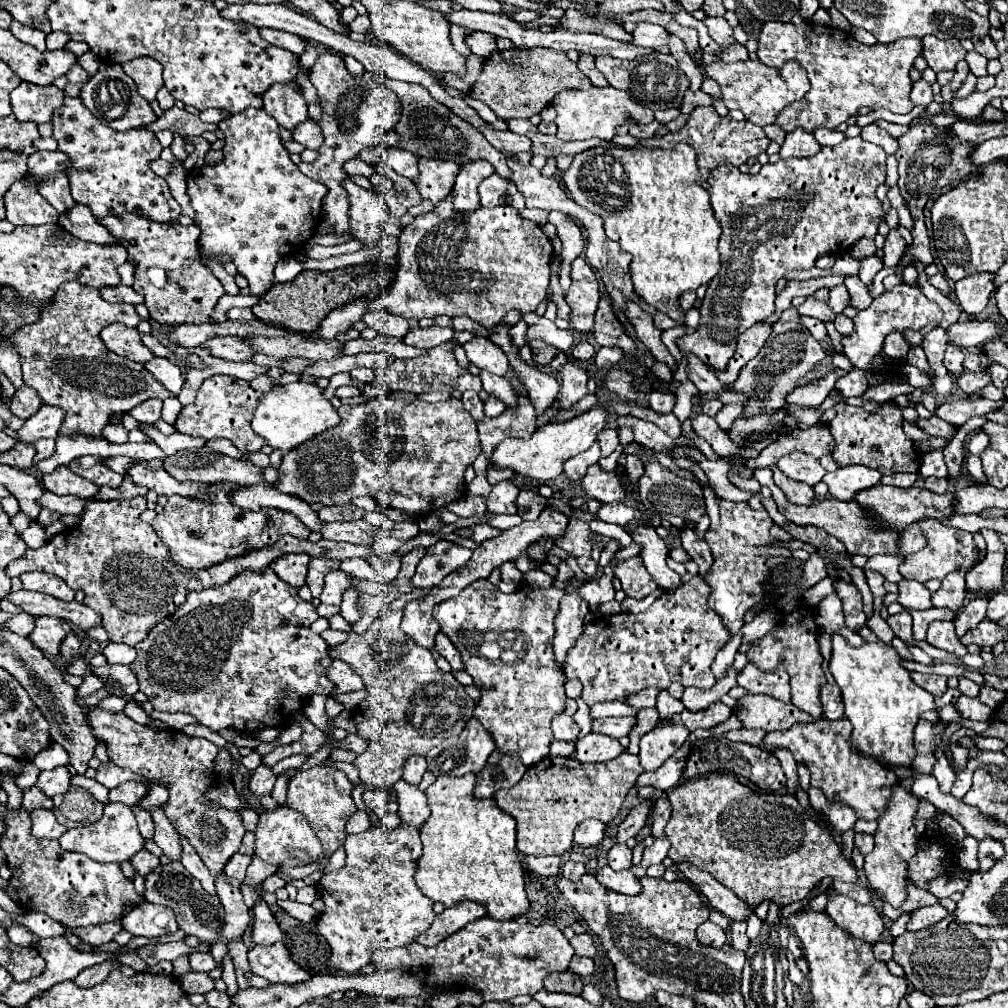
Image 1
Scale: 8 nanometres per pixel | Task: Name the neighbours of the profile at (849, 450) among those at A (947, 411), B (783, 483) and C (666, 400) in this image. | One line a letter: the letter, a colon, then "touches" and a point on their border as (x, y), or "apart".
A: apart
B: apart
C: apart

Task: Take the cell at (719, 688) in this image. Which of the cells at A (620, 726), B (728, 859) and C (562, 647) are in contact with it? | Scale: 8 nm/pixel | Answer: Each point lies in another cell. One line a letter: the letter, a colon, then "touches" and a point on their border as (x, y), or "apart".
A: apart
B: apart
C: apart

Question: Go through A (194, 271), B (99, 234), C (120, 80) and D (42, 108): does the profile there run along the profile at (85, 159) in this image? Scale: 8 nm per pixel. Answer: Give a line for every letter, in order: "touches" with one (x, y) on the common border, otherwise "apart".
A: touches (137, 215)
B: touches (89, 209)
C: touches (103, 122)
D: touches (57, 108)

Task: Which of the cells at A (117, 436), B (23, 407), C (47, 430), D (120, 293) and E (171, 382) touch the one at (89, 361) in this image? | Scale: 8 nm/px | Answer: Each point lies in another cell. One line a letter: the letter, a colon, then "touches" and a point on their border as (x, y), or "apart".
A: touches (103, 429)
B: touches (35, 391)
C: touches (63, 414)
D: touches (113, 302)
E: touches (157, 380)

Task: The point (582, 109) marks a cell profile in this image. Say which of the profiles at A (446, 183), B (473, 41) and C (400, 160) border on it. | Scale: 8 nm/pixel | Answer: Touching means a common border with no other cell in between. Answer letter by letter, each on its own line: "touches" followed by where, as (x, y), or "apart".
A: apart
B: apart
C: apart

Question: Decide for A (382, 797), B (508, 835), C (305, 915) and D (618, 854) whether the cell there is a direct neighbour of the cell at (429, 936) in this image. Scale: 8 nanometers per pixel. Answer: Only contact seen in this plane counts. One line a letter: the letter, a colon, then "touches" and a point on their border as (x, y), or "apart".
A: apart
B: touches (471, 901)
C: apart
D: apart

